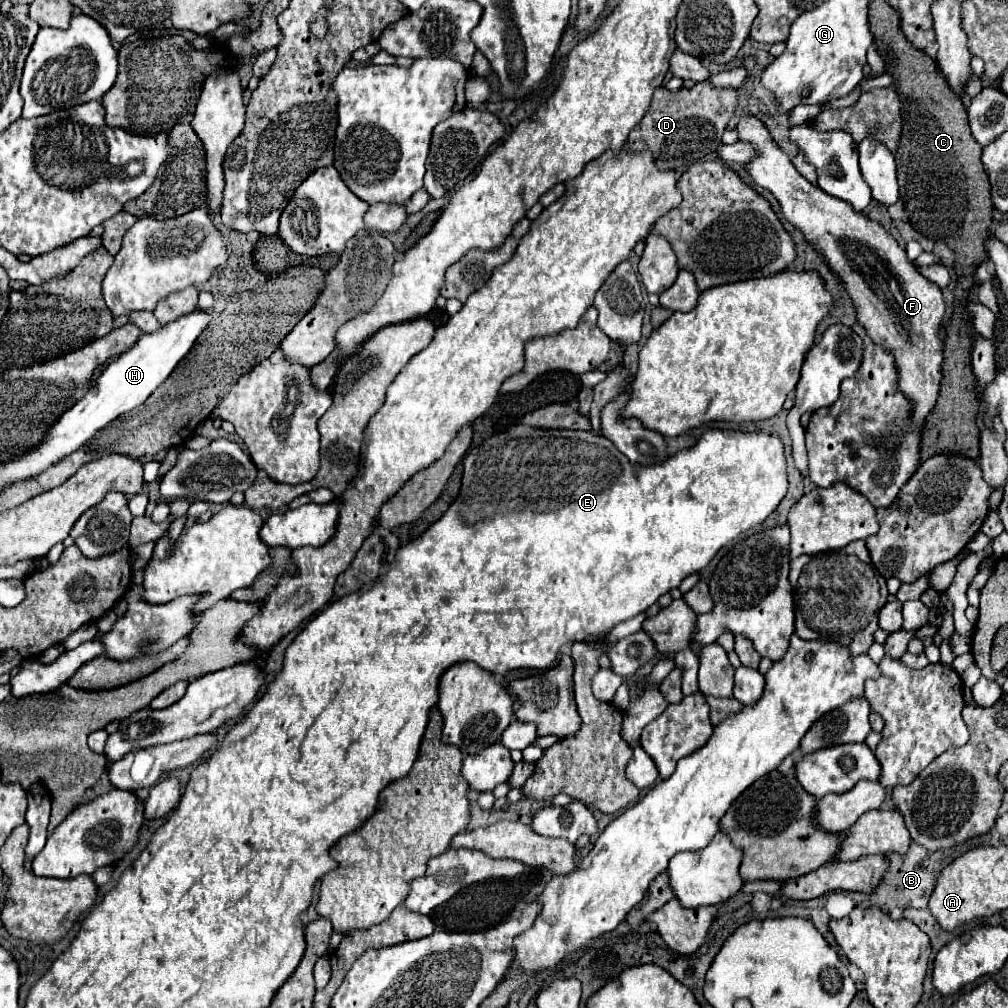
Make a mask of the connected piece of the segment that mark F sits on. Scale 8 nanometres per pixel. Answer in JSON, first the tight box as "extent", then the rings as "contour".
{"extent":[736,115,944,427],"contour":[[[752,115],[742,117],[736,131],[740,133],[740,141],[750,141],[752,145],[756,145],[760,149],[760,157],[756,157],[748,163],[748,171],[750,171],[752,179],[760,187],[768,189],[780,201],[784,217],[806,235],[808,243],[818,245],[824,251],[824,255],[830,261],[830,267],[840,275],[840,279],[842,279],[842,283],[854,303],[856,317],[864,325],[868,337],[874,343],[882,345],[888,353],[894,355],[898,375],[900,375],[898,389],[914,403],[914,423],[918,427],[922,427],[926,415],[930,413],[930,409],[934,407],[934,403],[938,399],[938,389],[940,389],[940,379],[942,379],[942,343],[944,341],[940,337],[940,329],[942,329],[940,321],[944,317],[944,299],[942,299],[940,287],[916,271],[914,263],[910,263],[906,259],[906,251],[896,243],[896,239],[880,223],[870,221],[862,213],[854,213],[846,201],[834,199],[832,195],[826,195],[822,189],[808,183],[796,171],[790,157],[772,141],[766,125],[760,119],[756,119]]]}

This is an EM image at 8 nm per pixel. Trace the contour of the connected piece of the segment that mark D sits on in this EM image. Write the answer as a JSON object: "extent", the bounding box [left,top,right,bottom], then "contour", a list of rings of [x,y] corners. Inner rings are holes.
{"extent":[628,81,738,173],"contour":[[[702,81],[696,83],[694,87],[686,89],[682,87],[680,91],[660,91],[662,95],[654,99],[654,103],[650,105],[650,109],[646,111],[644,119],[630,131],[628,137],[628,147],[632,151],[640,151],[640,149],[650,149],[654,155],[654,161],[658,165],[658,169],[674,169],[676,173],[684,173],[692,163],[696,161],[706,161],[706,159],[718,159],[718,145],[722,145],[722,133],[730,121],[730,117],[736,111],[738,105],[738,91],[734,87],[714,87],[710,81]]]}

